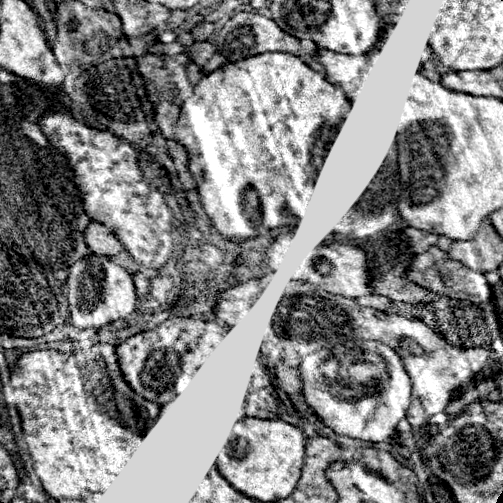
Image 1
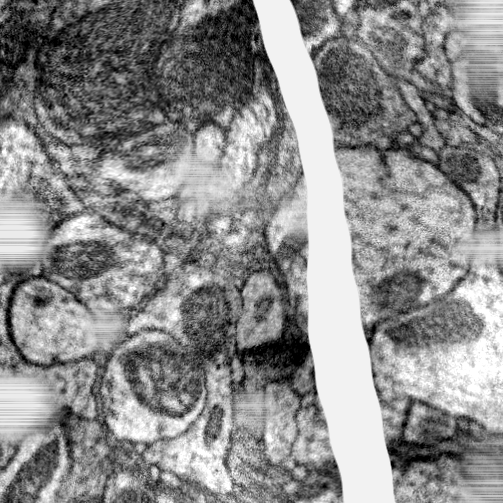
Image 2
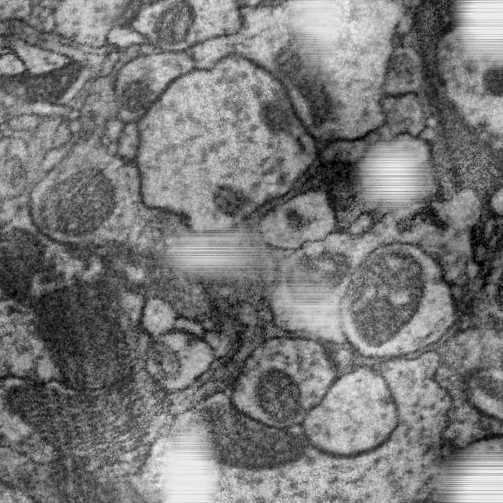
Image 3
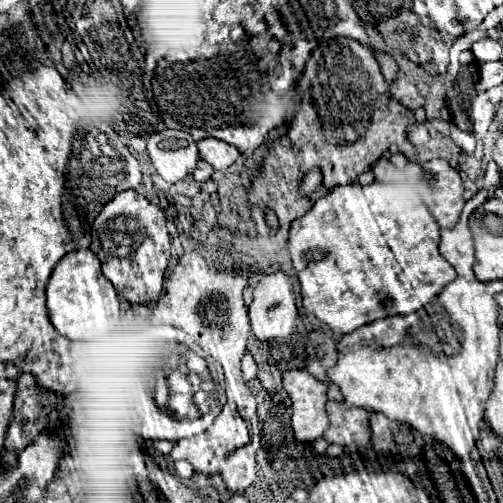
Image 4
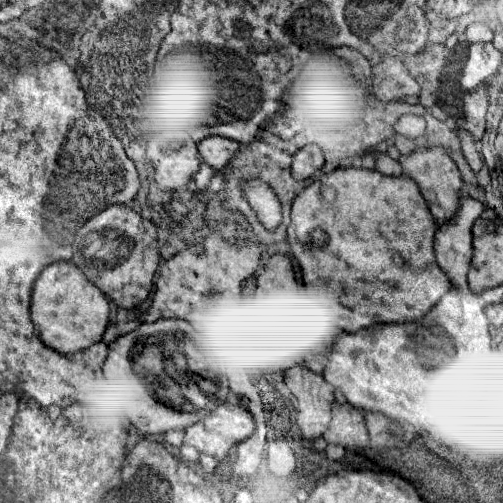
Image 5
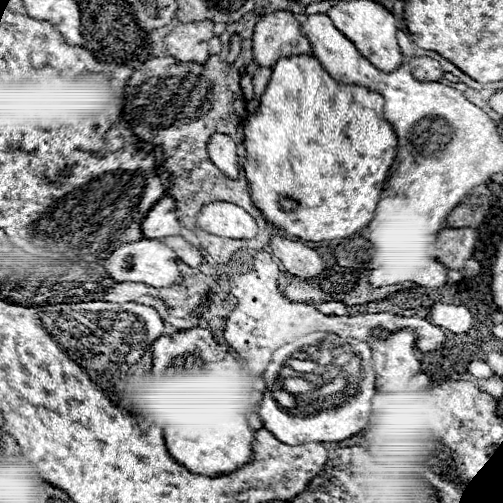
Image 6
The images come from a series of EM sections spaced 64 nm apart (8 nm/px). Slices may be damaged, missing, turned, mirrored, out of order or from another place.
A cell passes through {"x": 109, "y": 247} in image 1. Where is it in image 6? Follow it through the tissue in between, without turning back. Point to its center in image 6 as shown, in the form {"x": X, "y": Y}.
{"x": 160, "y": 224}

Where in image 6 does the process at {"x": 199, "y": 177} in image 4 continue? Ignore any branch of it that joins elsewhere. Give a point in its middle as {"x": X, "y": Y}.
{"x": 188, "y": 254}

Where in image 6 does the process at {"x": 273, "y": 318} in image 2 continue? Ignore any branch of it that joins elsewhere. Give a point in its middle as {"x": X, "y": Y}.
{"x": 298, "y": 259}

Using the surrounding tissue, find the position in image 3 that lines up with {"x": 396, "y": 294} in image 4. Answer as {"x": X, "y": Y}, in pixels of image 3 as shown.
{"x": 265, "y": 104}

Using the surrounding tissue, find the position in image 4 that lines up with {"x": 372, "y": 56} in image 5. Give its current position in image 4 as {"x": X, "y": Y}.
{"x": 379, "y": 55}

